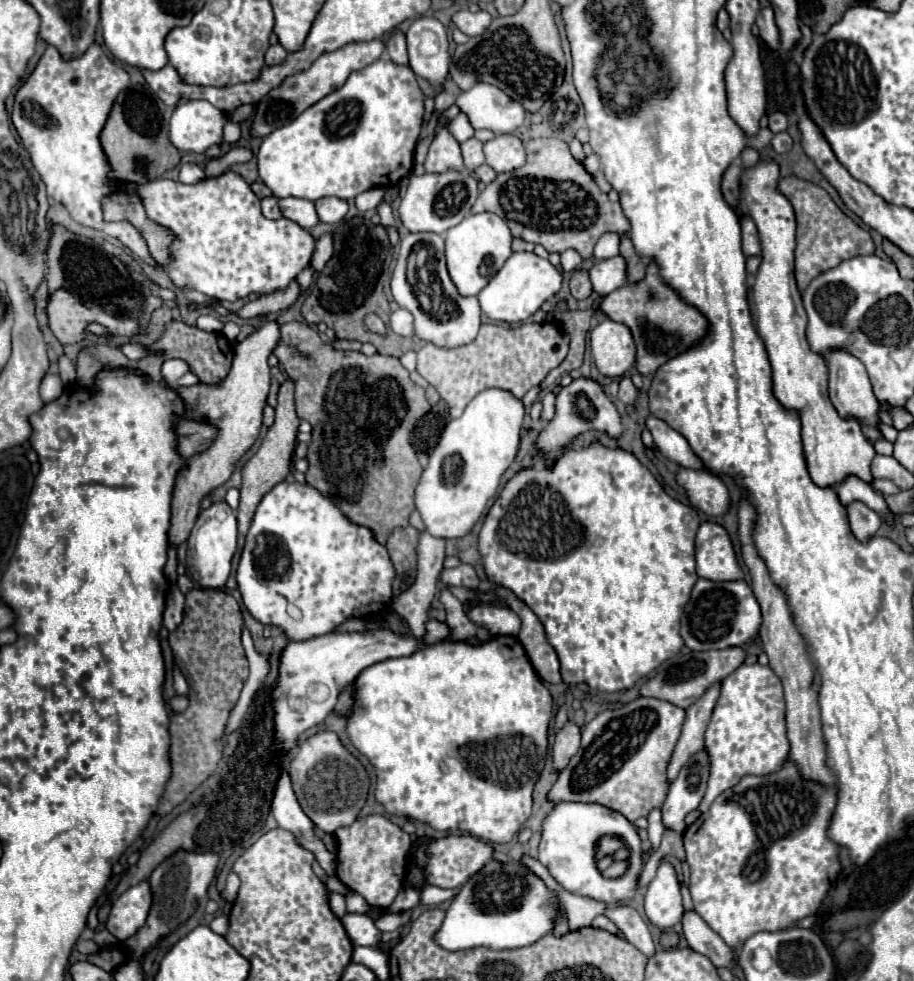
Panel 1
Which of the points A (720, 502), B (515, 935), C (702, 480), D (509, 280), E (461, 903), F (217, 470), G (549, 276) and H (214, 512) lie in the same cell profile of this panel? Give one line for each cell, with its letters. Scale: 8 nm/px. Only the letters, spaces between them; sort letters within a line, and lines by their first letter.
A C
B E
D G
F
H

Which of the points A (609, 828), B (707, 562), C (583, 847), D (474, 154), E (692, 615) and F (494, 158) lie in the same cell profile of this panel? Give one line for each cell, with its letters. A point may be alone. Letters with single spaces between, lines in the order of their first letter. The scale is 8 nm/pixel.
A C
B
D
E
F

